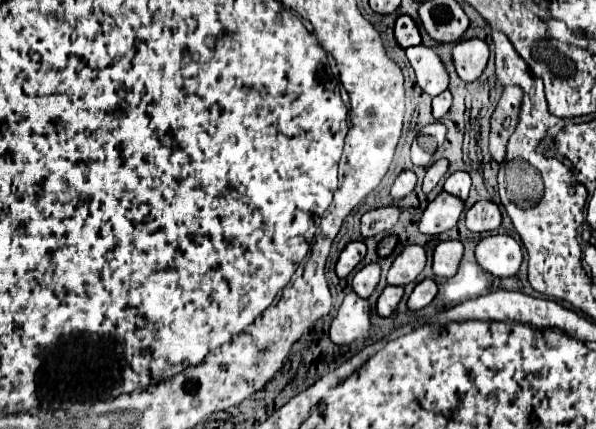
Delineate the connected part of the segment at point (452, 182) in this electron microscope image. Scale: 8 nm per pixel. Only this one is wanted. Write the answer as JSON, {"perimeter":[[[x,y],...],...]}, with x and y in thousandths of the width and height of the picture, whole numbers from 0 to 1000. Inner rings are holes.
{"perimeter":[[[767,399],[747,417],[747,445],[777,464],[777,469],[784,464],[787,441],[790,441],[790,413],[780,399]]]}

